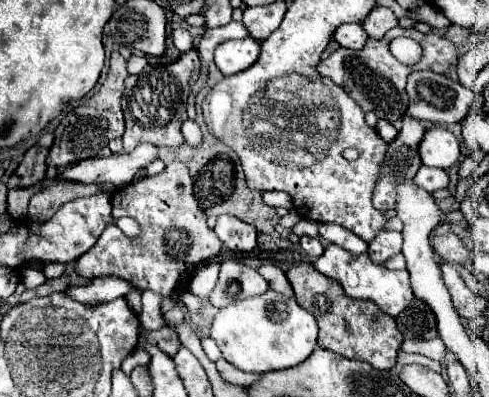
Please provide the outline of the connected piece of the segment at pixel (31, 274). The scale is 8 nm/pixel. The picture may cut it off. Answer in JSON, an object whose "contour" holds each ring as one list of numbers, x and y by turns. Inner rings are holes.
{"contour":[[24,268,24,270,20,272,20,280,22,280,22,284,24,284,26,288,36,288,36,286,40,286,40,284,46,282,42,270,38,270,38,268]]}

